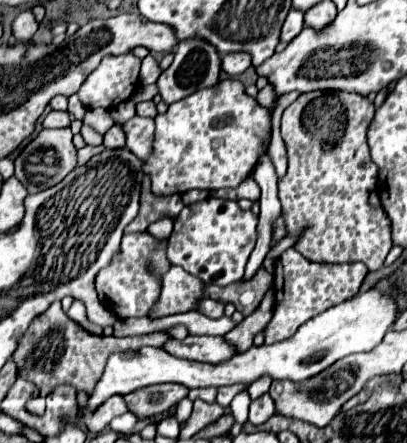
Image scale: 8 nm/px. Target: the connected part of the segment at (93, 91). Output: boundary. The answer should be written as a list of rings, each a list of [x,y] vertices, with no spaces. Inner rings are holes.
[[[134,54],[108,56],[100,62],[86,82],[82,84],[78,98],[86,108],[104,108],[112,110],[118,104],[126,102],[138,88],[142,60]]]

